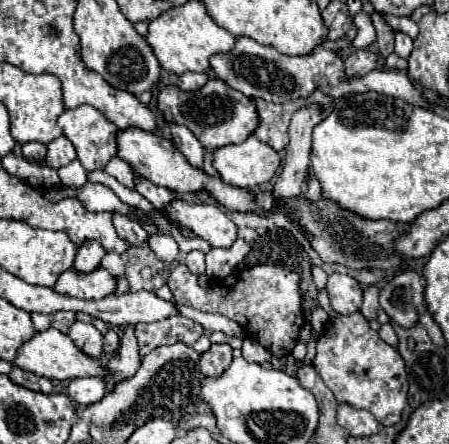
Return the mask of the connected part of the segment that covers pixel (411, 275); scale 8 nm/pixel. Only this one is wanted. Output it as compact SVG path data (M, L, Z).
M404 270L380 290L380 306L392 322L410 328L424 306L424 280L414 270Z

